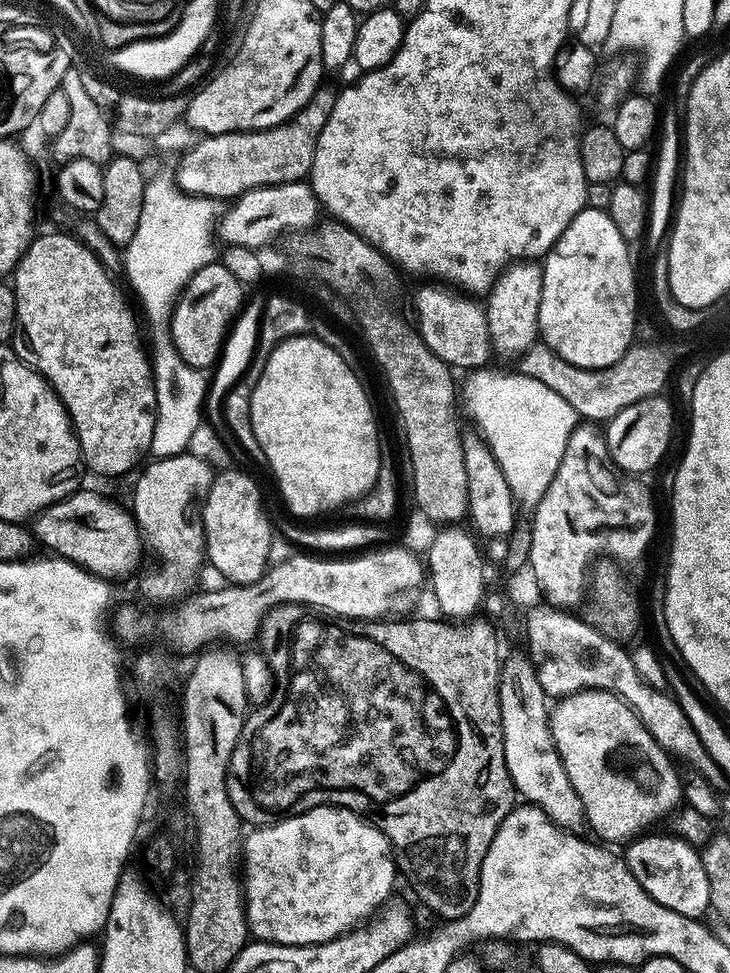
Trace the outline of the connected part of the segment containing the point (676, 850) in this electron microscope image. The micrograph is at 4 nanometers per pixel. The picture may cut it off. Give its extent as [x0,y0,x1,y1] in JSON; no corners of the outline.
[627,834,710,917]

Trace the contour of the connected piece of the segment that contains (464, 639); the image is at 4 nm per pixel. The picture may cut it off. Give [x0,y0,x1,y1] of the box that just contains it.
[228,604,478,826]

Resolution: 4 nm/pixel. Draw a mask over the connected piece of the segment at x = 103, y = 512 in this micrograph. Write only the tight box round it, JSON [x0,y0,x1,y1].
[30,490,138,578]

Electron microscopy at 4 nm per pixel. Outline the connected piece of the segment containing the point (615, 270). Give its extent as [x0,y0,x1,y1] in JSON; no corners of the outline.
[540,207,636,368]

